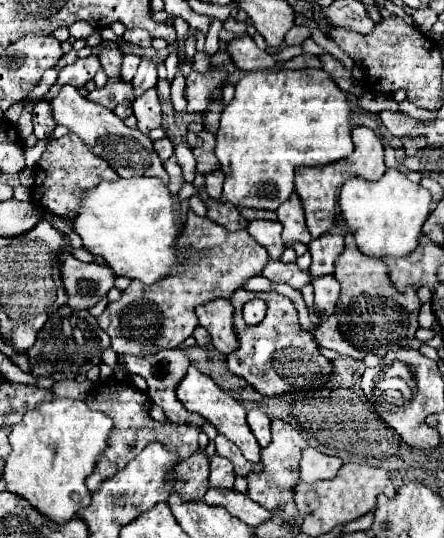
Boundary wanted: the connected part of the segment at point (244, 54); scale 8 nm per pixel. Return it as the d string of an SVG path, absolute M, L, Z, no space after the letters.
M242 35L240 39L232 41L228 45L228 51L230 51L230 57L234 59L236 67L240 67L242 71L272 69L276 65L274 55L258 49L258 45L254 43L254 39L248 37L248 35Z

